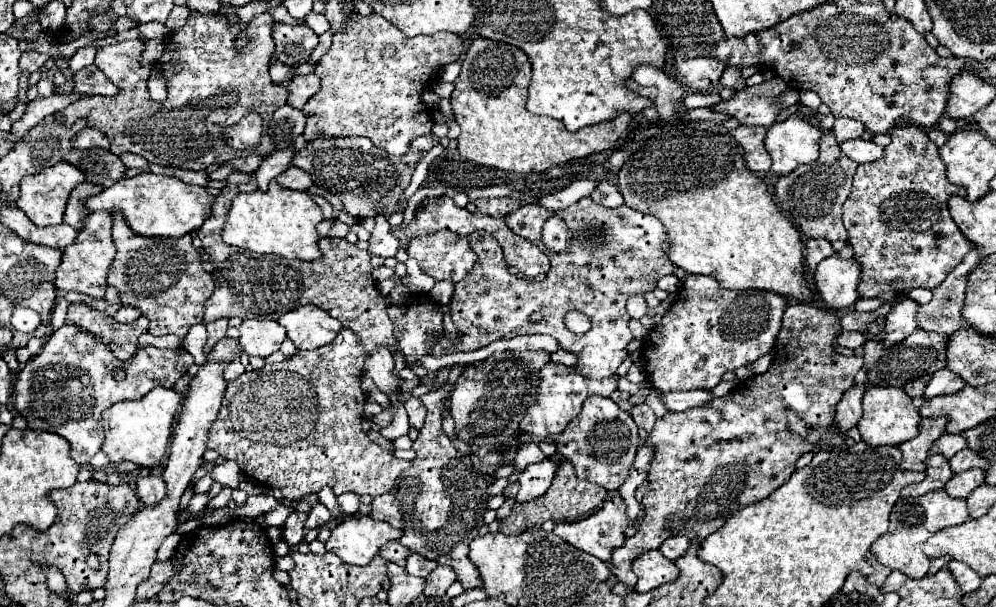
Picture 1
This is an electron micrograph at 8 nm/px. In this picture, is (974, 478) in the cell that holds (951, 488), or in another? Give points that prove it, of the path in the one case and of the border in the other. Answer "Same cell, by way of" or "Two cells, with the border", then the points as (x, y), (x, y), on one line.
Same cell, by way of (964, 490)

